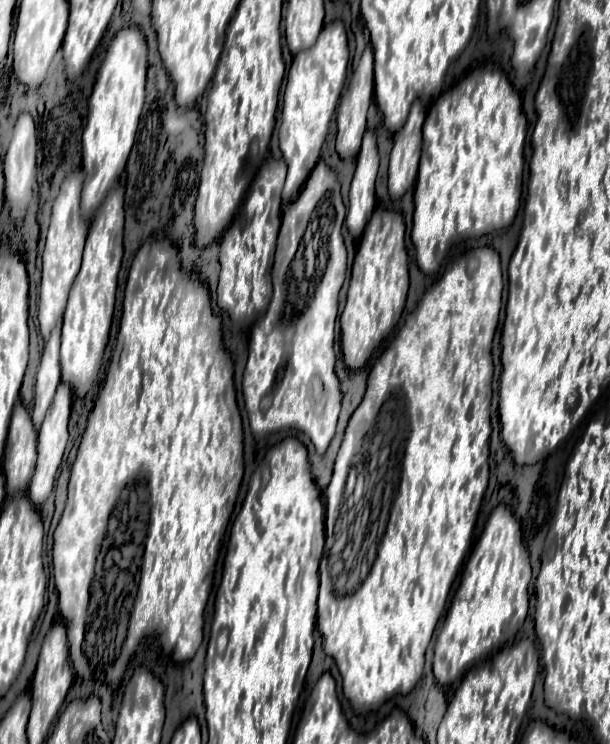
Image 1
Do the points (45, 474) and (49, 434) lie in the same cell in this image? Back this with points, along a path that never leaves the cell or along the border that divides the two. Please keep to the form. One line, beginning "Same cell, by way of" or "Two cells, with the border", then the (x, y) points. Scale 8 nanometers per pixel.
Same cell, by way of (50, 454)

